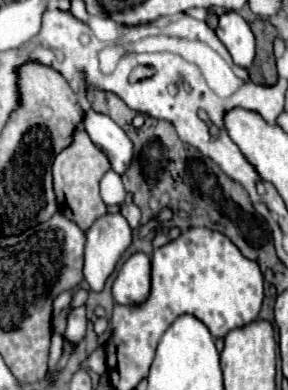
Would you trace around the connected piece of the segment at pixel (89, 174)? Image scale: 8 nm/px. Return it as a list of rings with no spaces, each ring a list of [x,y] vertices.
[[[76,129],[74,133],[74,143],[64,149],[64,153],[56,155],[54,159],[54,191],[58,197],[58,207],[64,211],[64,215],[68,219],[72,219],[76,225],[80,225],[80,229],[88,229],[98,217],[102,217],[106,213],[106,203],[100,197],[100,177],[110,169],[108,165],[108,157],[104,157],[104,153],[100,153],[100,149],[96,149],[96,145],[92,145],[88,133],[84,133],[84,129]]]

